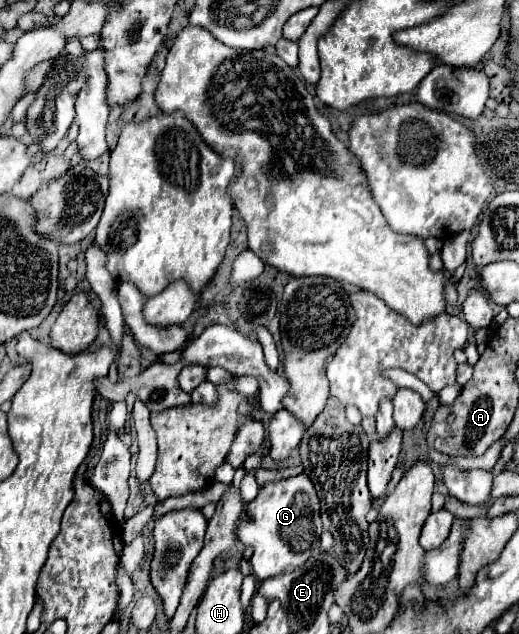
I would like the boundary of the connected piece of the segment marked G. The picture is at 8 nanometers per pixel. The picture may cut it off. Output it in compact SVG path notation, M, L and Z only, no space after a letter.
M304 473L264 483L256 495L256 499L246 507L246 515L238 525L238 539L252 547L252 573L258 581L290 573L292 569L300 567L312 553L320 547L320 499L314 491L312 481Z

